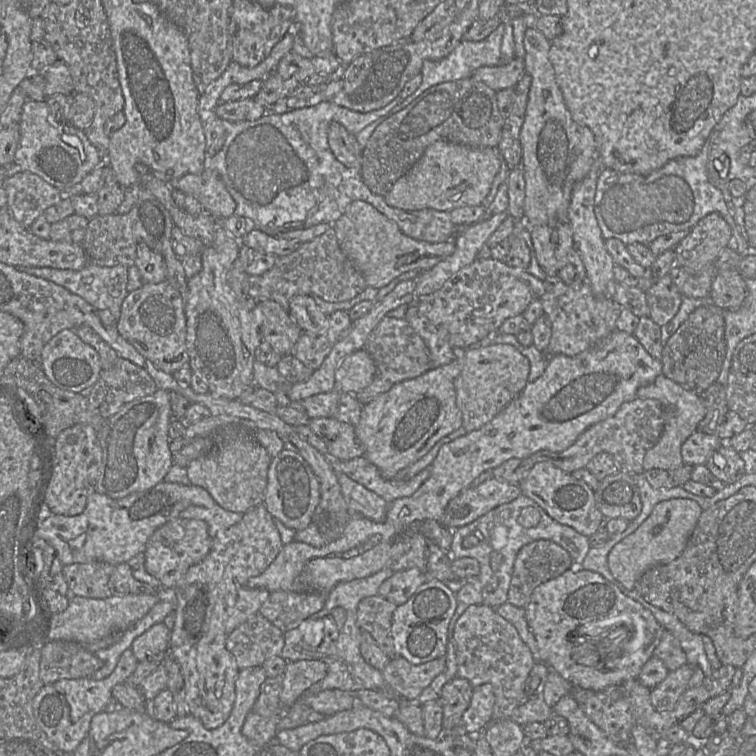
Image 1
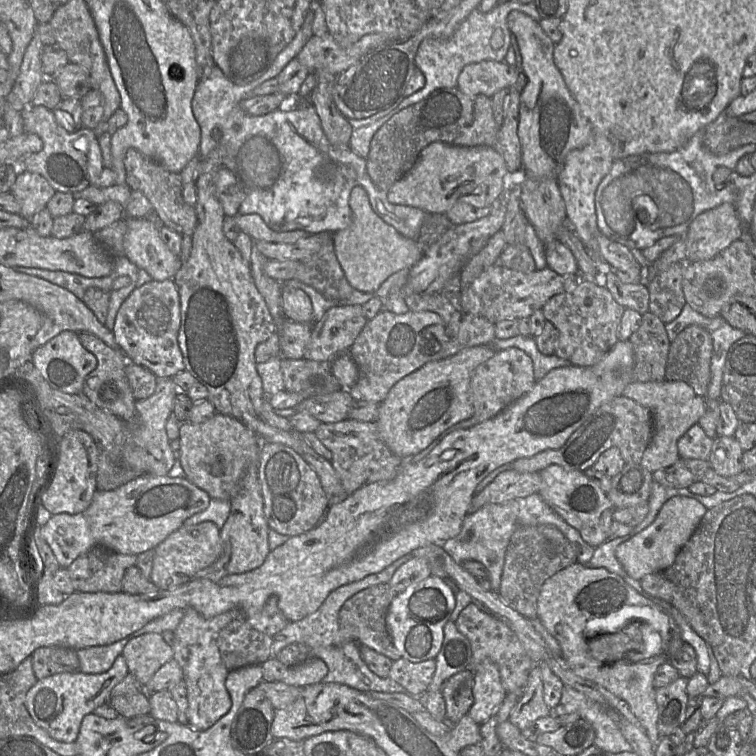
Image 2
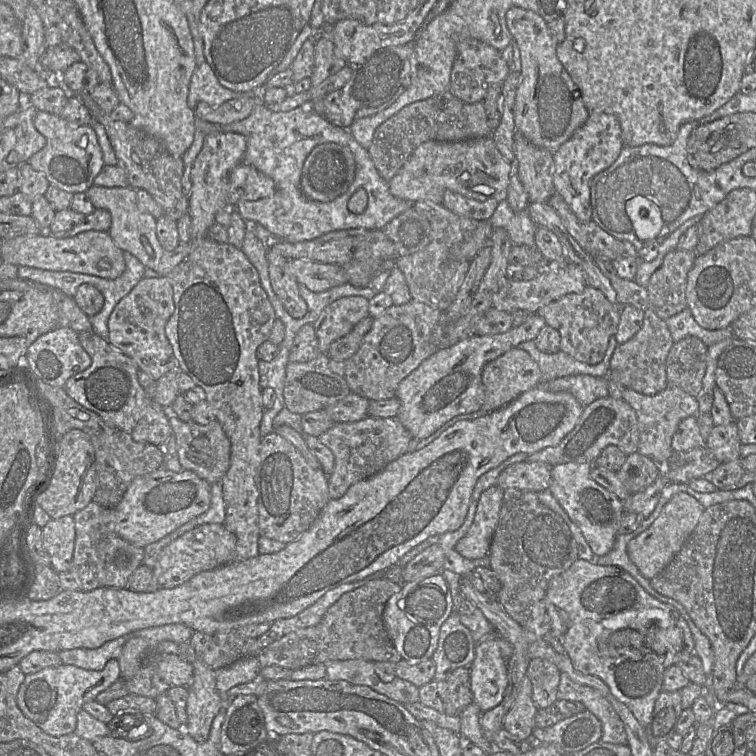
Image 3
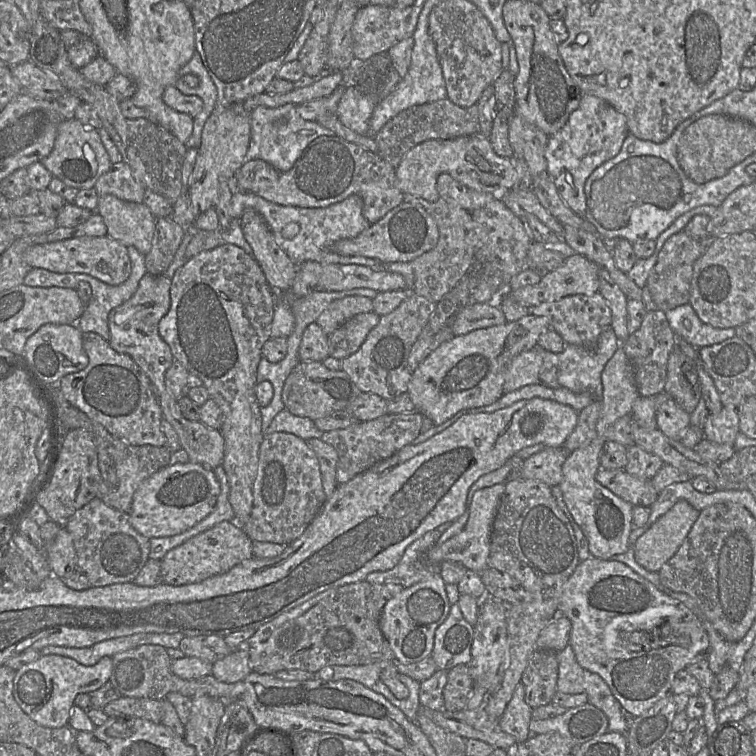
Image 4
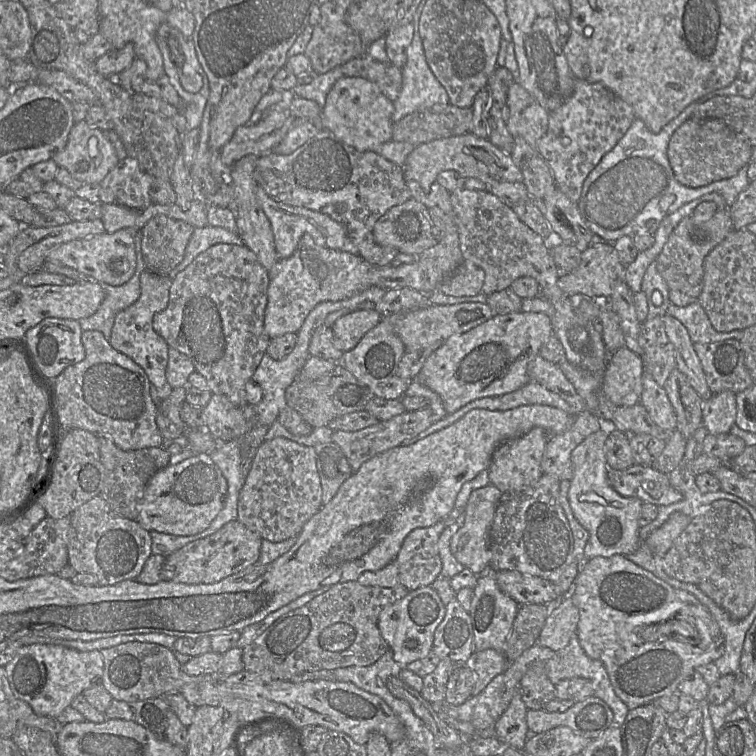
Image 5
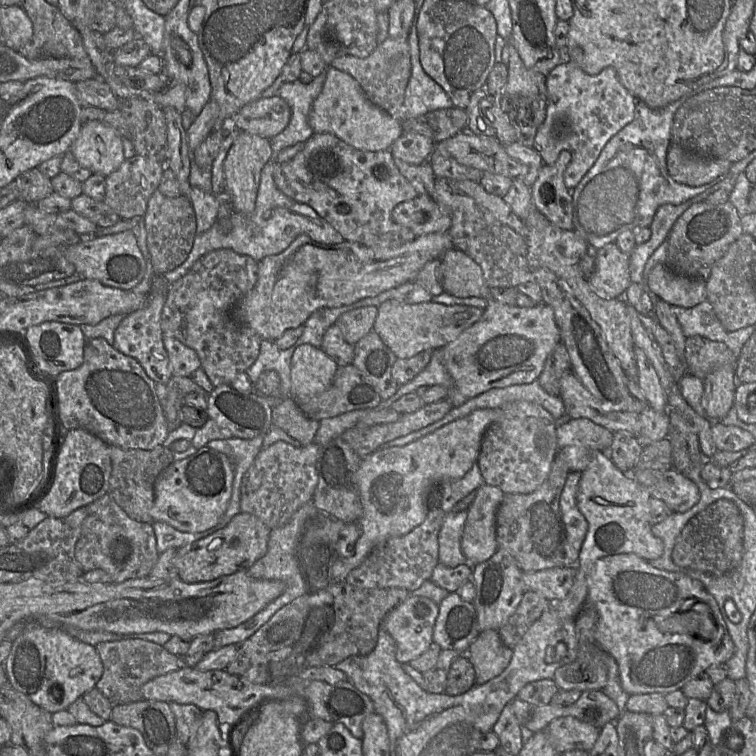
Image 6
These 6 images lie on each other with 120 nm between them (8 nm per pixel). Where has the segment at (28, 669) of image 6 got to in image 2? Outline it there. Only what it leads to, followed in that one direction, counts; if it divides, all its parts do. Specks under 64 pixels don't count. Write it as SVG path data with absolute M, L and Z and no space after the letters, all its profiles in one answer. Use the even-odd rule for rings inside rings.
M120 654L112 667L100 674L85 674L80 671L59 673L40 680L31 687L25 698L25 706L33 721L57 741L75 742L81 722L87 714L109 703L111 691L129 673L125 658Z

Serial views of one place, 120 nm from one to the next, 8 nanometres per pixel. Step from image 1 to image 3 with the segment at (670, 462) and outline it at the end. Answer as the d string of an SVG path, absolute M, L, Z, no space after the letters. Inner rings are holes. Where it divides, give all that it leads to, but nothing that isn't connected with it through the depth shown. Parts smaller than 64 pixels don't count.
M668 385L655 395L644 395L631 389L623 389L621 398L634 409L639 431L638 453L645 455L659 465L665 464L674 454L672 437L680 422L689 416L697 416L698 400L679 387Z

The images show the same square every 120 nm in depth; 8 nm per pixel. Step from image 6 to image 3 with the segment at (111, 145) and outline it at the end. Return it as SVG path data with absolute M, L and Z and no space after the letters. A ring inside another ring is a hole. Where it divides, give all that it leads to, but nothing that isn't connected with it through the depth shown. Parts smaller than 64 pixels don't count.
M37 111L36 129L46 138L46 146L27 161L36 171L42 172L51 185L70 192L82 193L94 185L94 179L105 165L103 152L95 130L90 125L73 126L59 115Z

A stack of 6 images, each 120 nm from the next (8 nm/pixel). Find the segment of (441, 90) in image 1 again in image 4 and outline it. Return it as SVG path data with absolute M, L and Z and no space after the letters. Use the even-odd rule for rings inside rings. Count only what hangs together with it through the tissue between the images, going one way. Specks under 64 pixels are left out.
M448 98L411 106L389 120L375 135L378 155L397 168L403 156L414 146L432 139L453 139L460 136L479 135L479 112L476 104L460 107Z

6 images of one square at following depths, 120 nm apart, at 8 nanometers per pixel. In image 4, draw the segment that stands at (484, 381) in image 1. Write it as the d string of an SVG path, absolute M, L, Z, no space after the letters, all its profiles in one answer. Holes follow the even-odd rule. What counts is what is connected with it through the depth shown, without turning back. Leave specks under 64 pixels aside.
M534 349L517 354L506 370L503 391L509 393L530 384L559 388L556 372L545 367L542 356Z

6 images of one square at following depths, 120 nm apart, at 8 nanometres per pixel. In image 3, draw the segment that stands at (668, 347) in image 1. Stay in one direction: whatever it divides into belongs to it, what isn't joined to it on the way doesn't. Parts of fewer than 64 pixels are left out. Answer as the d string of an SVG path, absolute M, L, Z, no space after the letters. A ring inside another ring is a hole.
M694 336L674 343L666 359L668 385L698 397L707 367L707 351L708 346Z

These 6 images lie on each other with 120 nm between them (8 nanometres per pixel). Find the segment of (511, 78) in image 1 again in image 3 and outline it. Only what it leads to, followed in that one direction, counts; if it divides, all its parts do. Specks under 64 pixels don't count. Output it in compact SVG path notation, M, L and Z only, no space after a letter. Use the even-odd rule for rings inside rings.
M469 37L459 41L456 49L457 53L451 69L449 91L465 103L483 101L489 88L493 85L501 85L510 73L507 64L501 57L501 52L476 38Z

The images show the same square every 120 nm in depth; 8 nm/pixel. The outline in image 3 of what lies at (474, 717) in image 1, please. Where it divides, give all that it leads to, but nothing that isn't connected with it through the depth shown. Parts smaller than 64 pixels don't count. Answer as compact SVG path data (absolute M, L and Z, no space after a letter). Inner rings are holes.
M498 634L477 643L470 668L470 689L482 712L499 705L508 686L508 664L499 647Z

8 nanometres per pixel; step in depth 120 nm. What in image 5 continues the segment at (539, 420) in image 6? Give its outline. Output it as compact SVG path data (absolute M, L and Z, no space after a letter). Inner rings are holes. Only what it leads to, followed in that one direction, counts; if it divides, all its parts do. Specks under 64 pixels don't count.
M541 427L501 443L493 452L487 468L489 484L496 486L502 493L521 490L533 485L543 475L541 462L549 439L549 434Z

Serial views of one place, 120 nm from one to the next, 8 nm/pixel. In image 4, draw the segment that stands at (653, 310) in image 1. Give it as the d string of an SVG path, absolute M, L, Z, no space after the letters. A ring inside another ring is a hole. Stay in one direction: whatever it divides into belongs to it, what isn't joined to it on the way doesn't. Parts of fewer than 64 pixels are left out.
M682 230L666 240L646 284L657 310L666 312L689 302L693 265L710 247L714 239L711 236L691 237Z

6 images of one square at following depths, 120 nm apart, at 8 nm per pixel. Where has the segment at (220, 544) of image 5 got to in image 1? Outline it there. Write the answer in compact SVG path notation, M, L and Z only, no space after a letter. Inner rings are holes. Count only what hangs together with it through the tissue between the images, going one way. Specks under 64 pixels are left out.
M180 517L172 519L159 527L149 538L144 551L145 569L158 579L164 588L175 588L187 570L208 555L212 539L205 521Z

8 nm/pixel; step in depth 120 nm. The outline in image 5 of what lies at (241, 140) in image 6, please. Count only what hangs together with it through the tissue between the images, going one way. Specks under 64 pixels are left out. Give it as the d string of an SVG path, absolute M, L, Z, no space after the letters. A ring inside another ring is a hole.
M246 156L238 160L230 171L233 197L228 208L233 213L237 225L237 233L244 245L258 258L261 265L269 272L278 262L271 224L257 201L254 171L258 157Z

